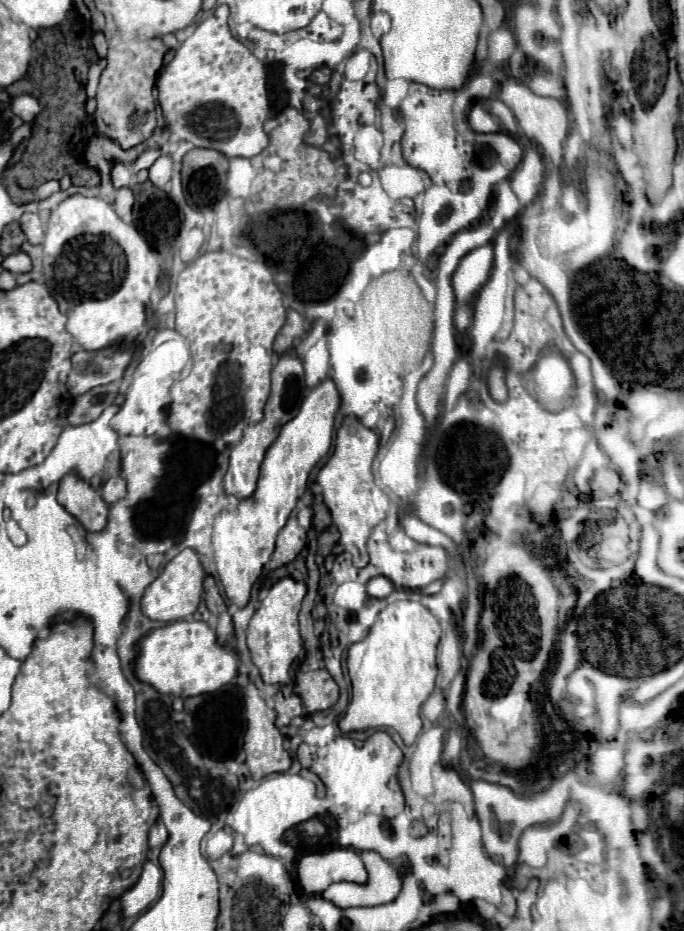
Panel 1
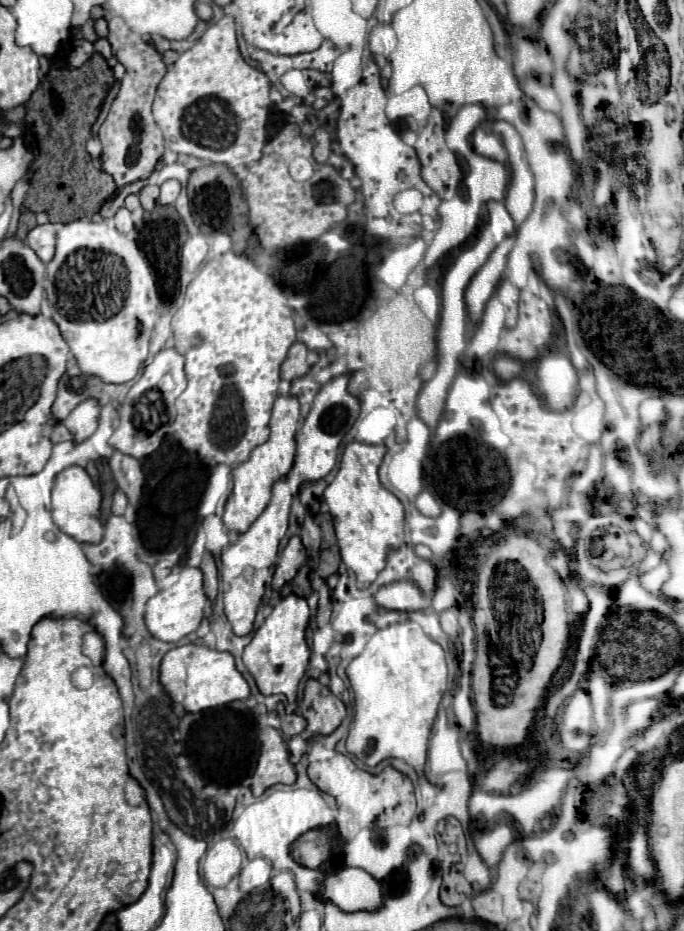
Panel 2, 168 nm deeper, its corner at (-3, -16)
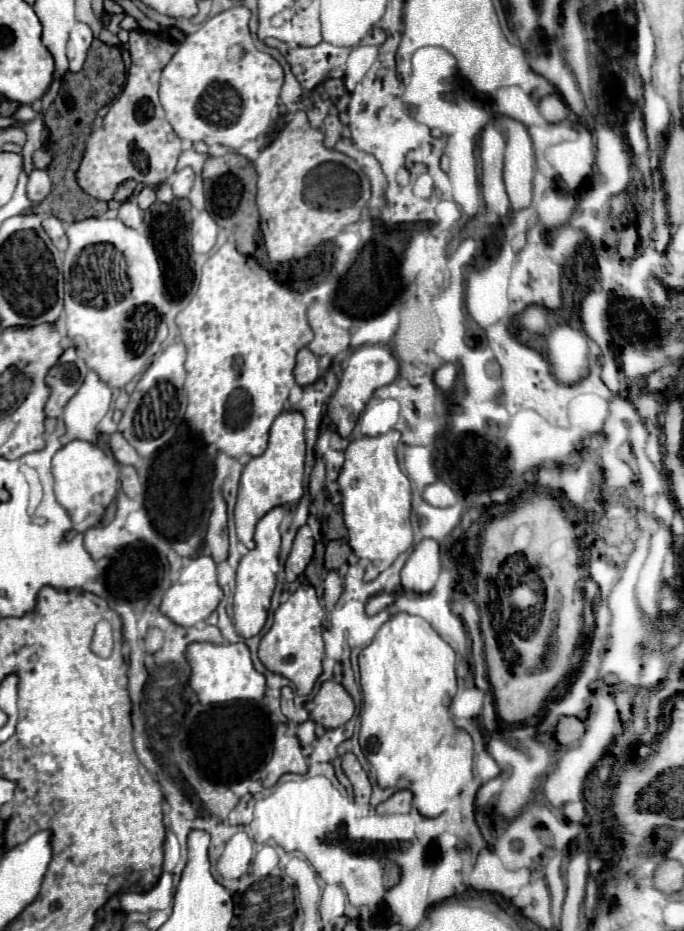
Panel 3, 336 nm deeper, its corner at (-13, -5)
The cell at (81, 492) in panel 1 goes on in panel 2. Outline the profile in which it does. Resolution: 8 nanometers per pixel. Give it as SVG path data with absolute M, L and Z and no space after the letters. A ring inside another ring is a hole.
M69 466L55 476L51 492L51 516L53 522L61 528L61 532L73 536L77 542L89 542L89 544L101 542L103 526L99 522L99 508L101 508L101 488L93 484L85 468Z

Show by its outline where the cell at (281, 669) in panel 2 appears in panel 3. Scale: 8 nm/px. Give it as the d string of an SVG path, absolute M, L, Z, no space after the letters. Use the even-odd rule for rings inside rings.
M301 585L285 603L277 607L271 629L261 637L261 643L259 643L261 663L271 673L291 679L299 695L309 695L313 691L317 677L321 675L321 659L323 659L321 627L323 623L325 623L325 611L317 599L315 589L311 585Z

